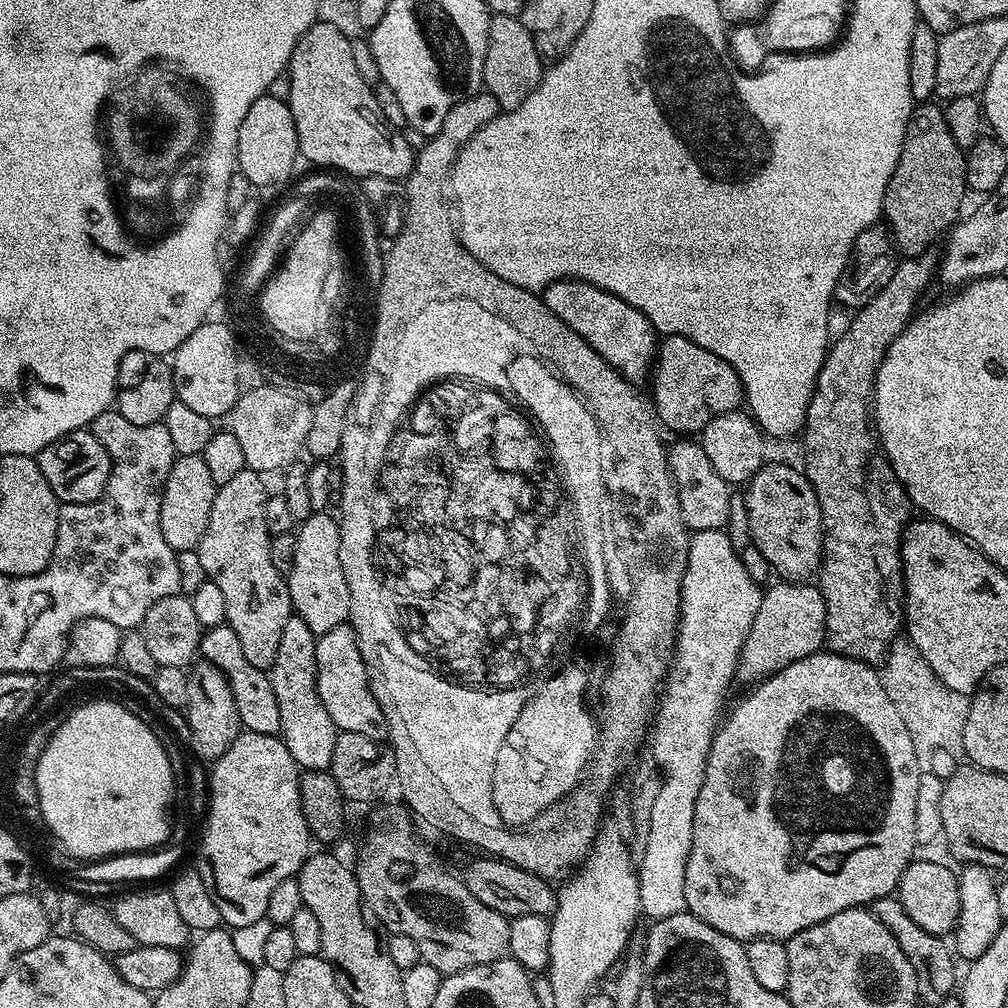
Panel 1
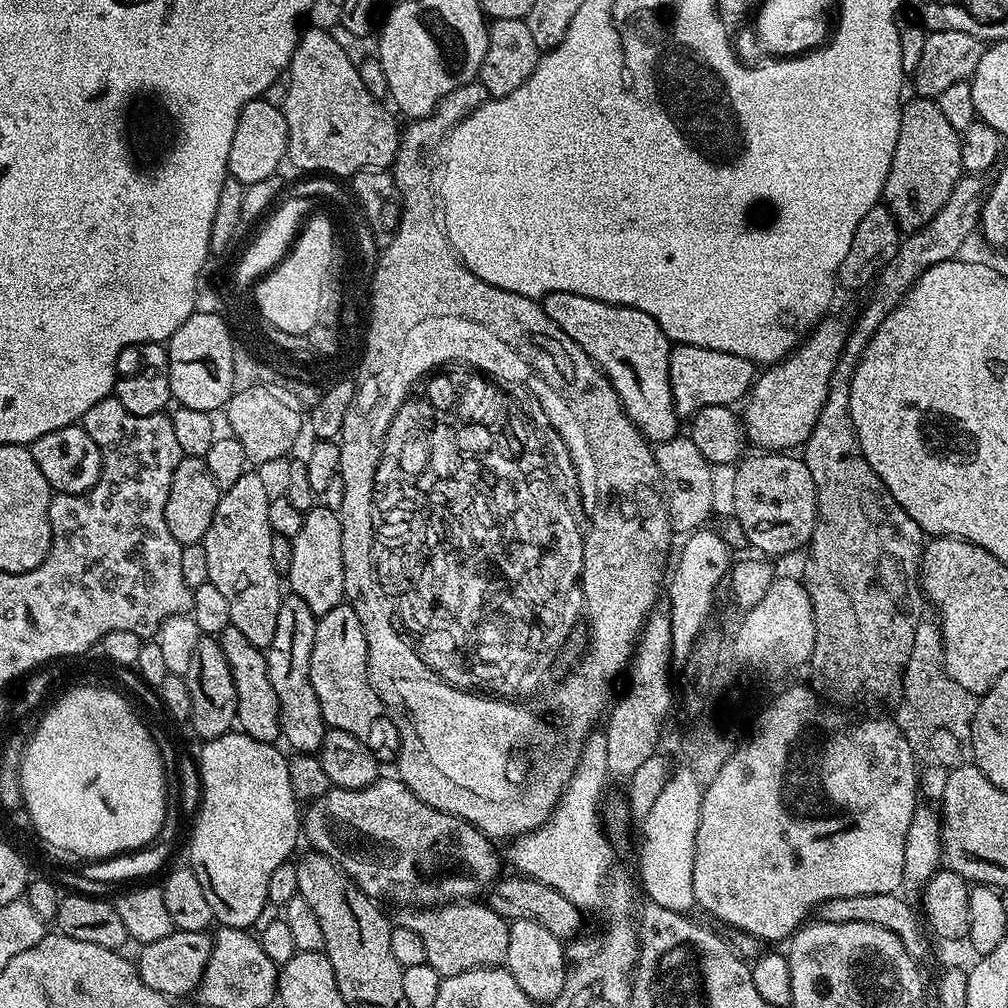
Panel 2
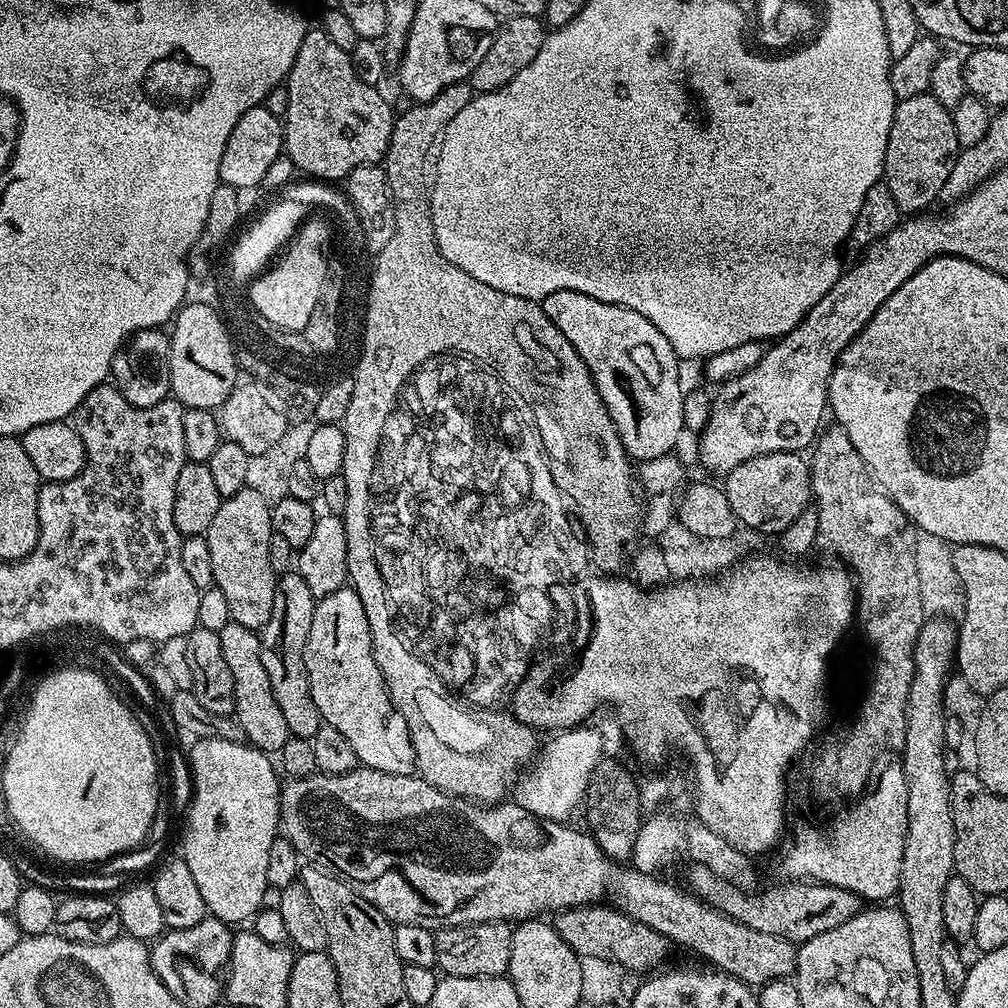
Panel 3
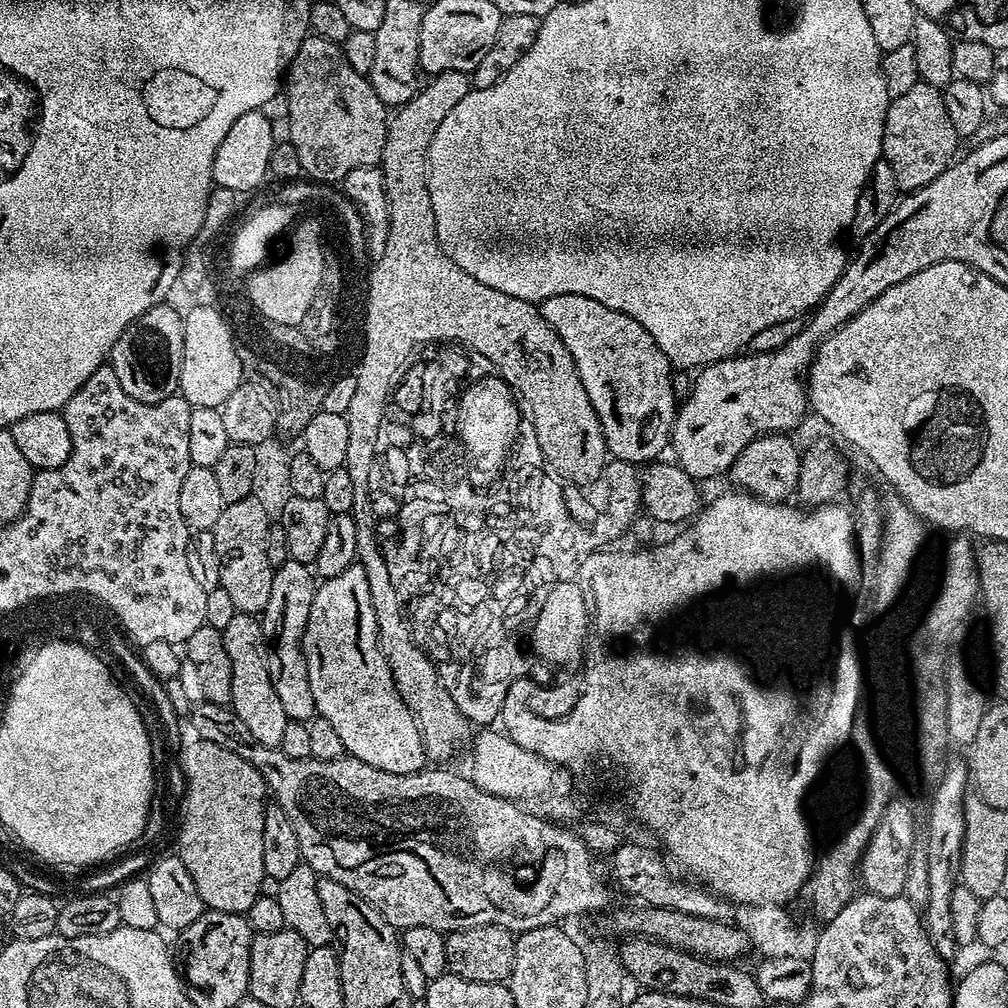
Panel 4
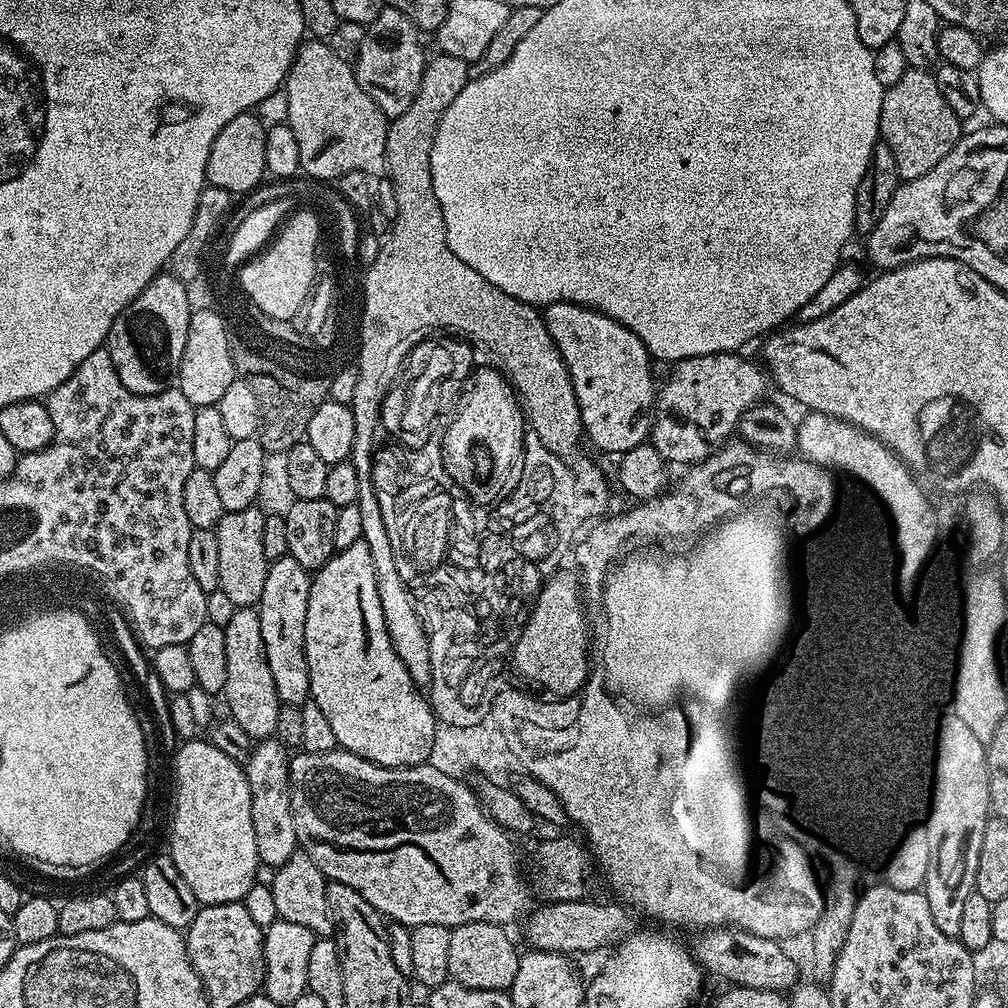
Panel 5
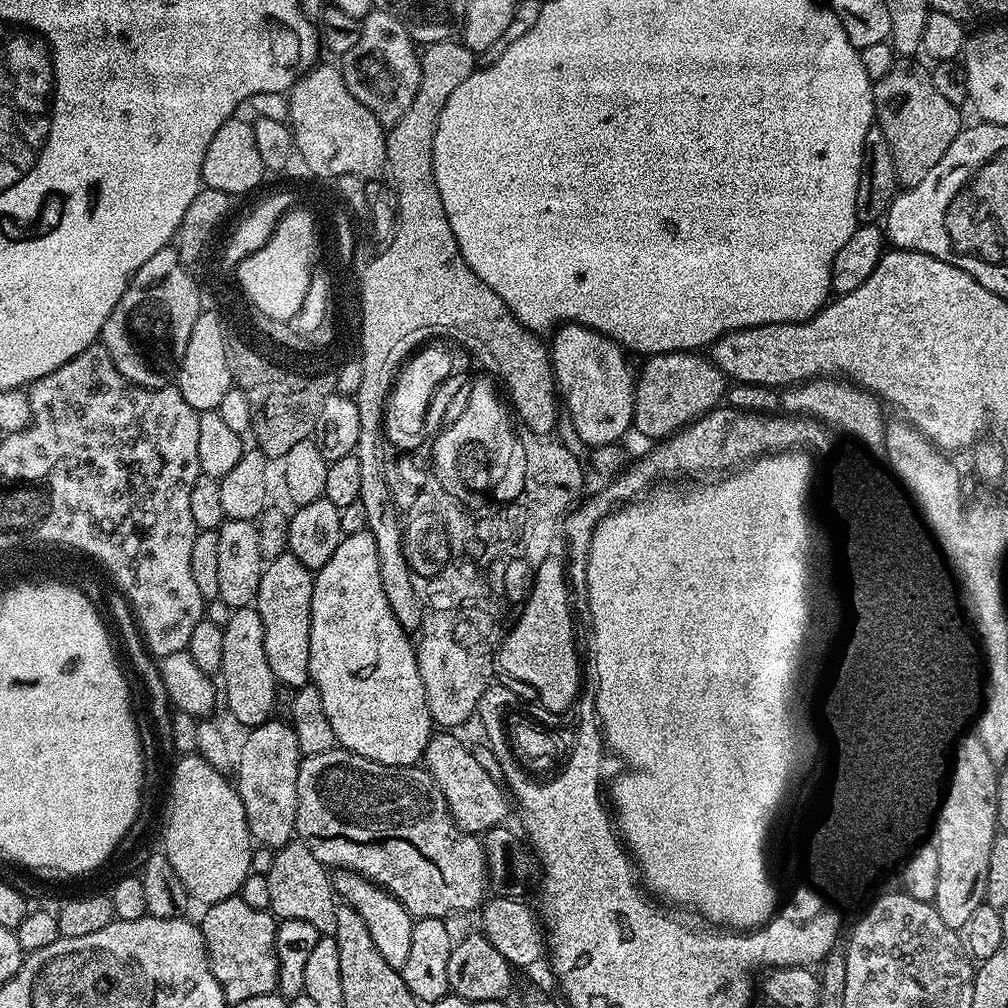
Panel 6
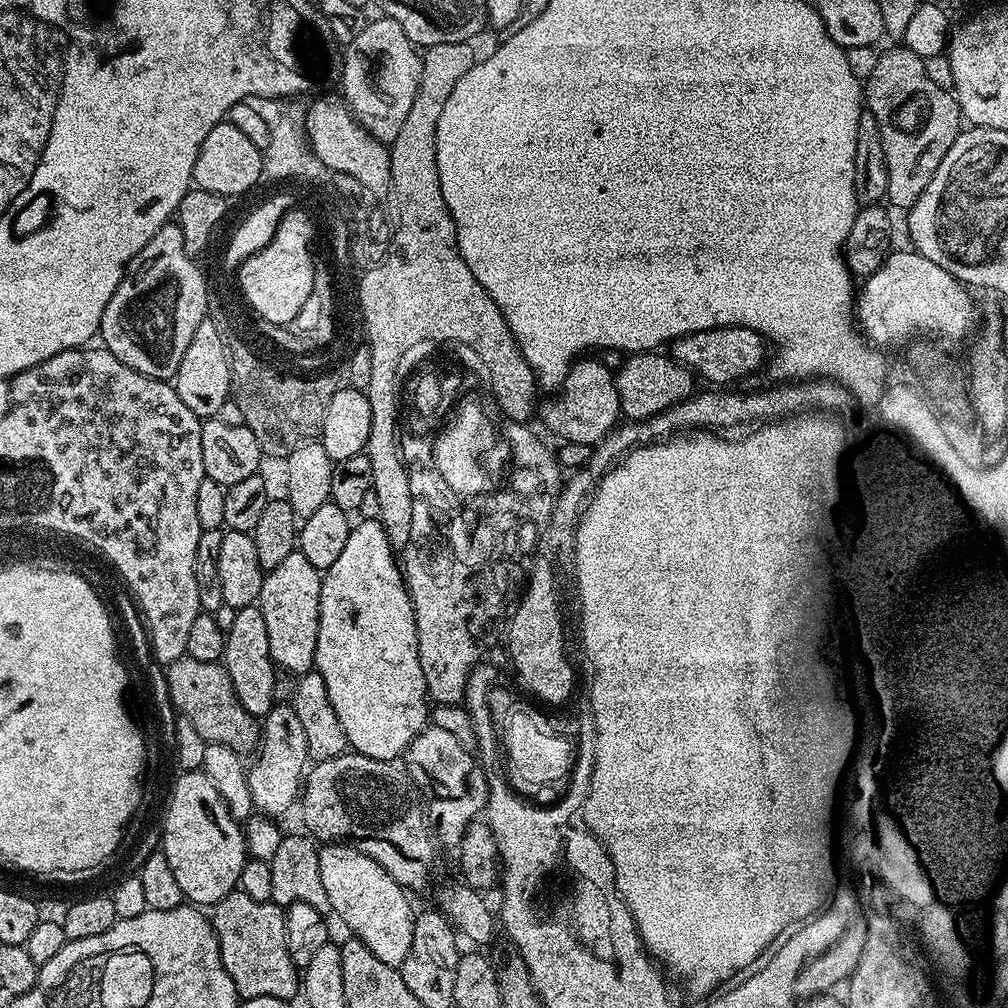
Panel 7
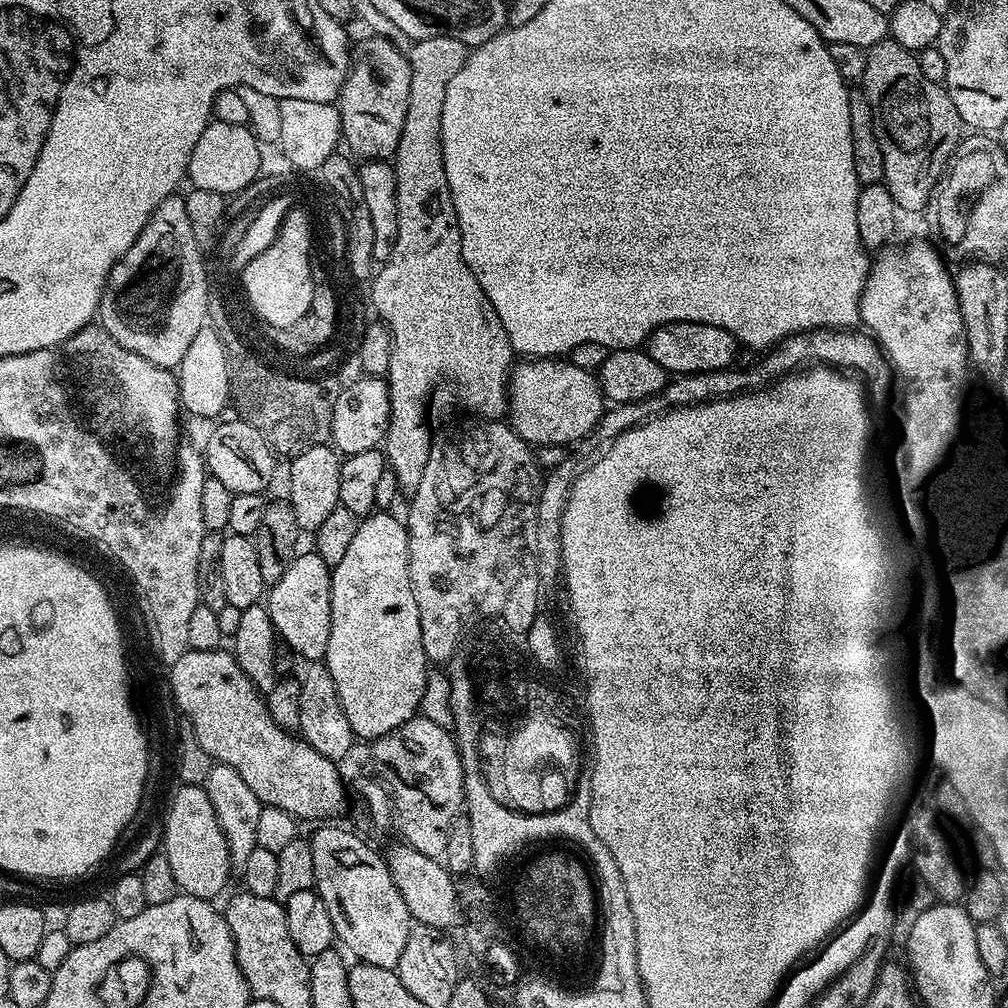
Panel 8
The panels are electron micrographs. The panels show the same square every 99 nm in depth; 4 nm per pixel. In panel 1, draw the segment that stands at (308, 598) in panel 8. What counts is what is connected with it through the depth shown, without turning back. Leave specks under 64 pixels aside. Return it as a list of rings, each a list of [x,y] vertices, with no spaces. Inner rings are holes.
[[[294,614],[282,629],[278,654],[274,654],[270,669],[274,698],[278,698],[278,735],[284,741],[286,750],[290,750],[290,758],[294,758],[296,767],[303,771],[331,769],[338,731],[330,714],[326,714],[326,706],[322,706],[322,698],[318,698],[316,637],[310,626],[306,626],[306,622],[302,622],[302,618]]]

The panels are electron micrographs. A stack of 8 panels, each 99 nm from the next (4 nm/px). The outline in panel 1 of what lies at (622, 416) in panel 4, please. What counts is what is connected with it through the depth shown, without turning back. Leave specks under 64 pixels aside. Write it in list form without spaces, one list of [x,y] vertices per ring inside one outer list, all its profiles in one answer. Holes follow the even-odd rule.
[[[556,280],[543,288],[542,299],[550,311],[558,314],[558,318],[562,318],[562,322],[570,326],[570,330],[574,330],[574,334],[578,334],[592,349],[602,354],[602,358],[606,358],[606,362],[617,368],[629,382],[640,386],[643,385],[643,380],[645,383],[649,379],[654,368],[654,357],[658,351],[658,333],[643,314],[634,310],[634,306],[630,306],[630,302],[622,302],[622,298],[601,288],[595,288],[585,280]]]

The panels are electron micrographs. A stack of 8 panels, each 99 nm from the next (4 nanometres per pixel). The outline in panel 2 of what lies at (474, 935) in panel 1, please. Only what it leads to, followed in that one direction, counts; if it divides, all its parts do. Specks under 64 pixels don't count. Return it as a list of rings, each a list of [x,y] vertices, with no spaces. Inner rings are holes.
[[[457,902],[441,904],[435,908],[416,908],[401,912],[404,913],[398,920],[399,927],[414,930],[414,934],[422,938],[427,964],[434,966],[441,978],[503,965],[506,946],[510,942],[509,921],[501,918],[487,903]]]

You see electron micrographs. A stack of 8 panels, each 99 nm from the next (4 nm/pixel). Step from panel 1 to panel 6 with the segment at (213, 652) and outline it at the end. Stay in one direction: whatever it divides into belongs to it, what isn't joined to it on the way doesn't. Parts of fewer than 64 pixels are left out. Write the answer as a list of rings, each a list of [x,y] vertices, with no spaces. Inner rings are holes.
[[[254,606],[237,608],[230,614],[230,622],[226,622],[222,634],[222,666],[218,676],[222,681],[222,700],[228,703],[228,712],[240,724],[245,724],[245,729],[251,730],[258,725],[273,719],[275,710],[275,694],[278,681],[270,670],[270,662],[266,662],[266,638],[262,630],[262,618]]]

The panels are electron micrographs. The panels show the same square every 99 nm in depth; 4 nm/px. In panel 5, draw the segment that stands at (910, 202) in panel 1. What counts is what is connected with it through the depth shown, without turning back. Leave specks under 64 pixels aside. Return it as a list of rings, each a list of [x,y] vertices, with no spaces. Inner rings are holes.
[[[909,68],[894,82],[894,86],[885,88],[882,98],[882,114],[880,115],[880,140],[890,146],[890,154],[894,154],[894,162],[898,162],[898,174],[901,181],[922,178],[922,174],[930,174],[946,154],[960,140],[962,122],[950,110],[946,98],[942,98],[942,90],[938,90],[938,82],[931,71],[923,68]]]

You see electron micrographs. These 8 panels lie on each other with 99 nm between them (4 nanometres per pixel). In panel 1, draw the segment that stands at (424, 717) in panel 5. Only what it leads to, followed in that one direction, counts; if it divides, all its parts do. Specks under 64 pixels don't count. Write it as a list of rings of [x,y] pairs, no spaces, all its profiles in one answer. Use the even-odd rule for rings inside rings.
[[[351,623],[339,624],[334,630],[316,637],[316,681],[318,698],[322,698],[322,706],[326,706],[326,714],[330,714],[336,729],[366,734],[366,738],[377,742],[388,740],[388,723],[368,685],[366,666]]]

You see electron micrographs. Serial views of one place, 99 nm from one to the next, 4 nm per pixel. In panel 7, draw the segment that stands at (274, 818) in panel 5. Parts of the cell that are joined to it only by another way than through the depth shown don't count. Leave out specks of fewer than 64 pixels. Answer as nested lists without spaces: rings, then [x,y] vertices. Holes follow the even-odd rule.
[[[273,703],[272,709],[262,717],[260,740],[260,757],[247,765],[252,807],[260,814],[288,812],[301,795],[302,781],[310,764],[302,721],[298,719],[298,714],[294,714],[291,703]]]

